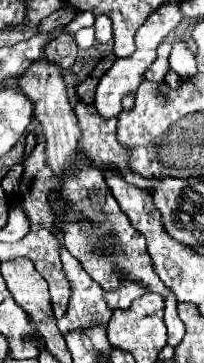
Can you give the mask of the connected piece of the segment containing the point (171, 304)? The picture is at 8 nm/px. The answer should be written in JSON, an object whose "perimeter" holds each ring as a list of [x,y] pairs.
{"perimeter":[[[170,294],[168,300],[166,300],[166,316],[164,316],[164,322],[166,322],[166,328],[168,328],[168,344],[170,346],[178,346],[184,338],[184,326],[182,326],[182,320],[178,318],[178,312],[176,312],[176,296]]]}

